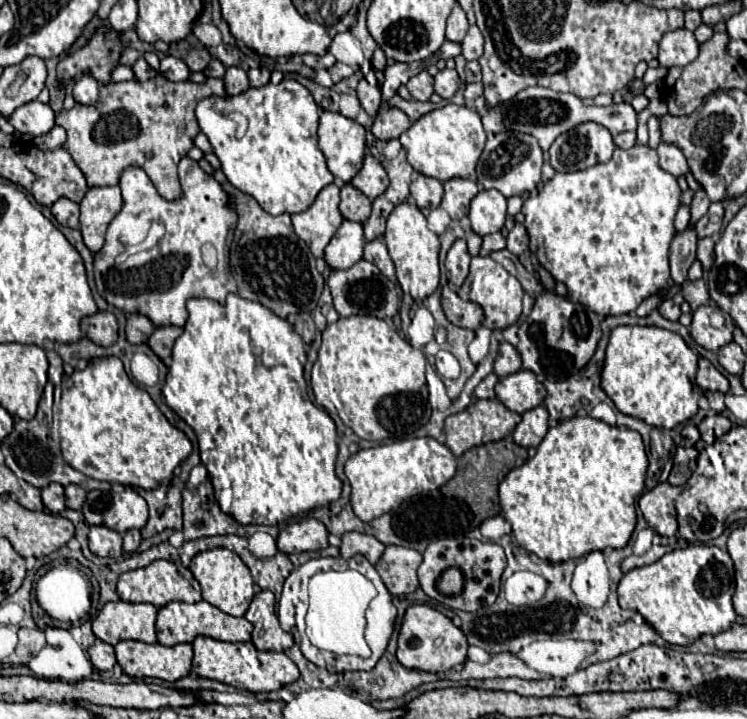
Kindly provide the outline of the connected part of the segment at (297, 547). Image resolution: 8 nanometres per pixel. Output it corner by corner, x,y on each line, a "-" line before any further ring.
313,517
289,523
277,535
277,547
281,553
287,555
301,551
319,551
327,545
327,529
321,521

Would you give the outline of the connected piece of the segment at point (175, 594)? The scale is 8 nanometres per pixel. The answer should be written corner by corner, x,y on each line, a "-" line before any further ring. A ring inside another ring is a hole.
153,561
147,567
127,571
117,581
117,593
123,601
131,603
151,603
157,609
171,603
171,601
185,601
185,603
197,603
201,601
201,591
193,589
191,580
193,575
189,570
189,579
182,575
173,561

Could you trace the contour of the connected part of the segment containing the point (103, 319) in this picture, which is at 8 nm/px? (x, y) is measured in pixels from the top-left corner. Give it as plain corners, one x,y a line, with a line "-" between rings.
97,311
81,321
81,329
85,337
89,337
95,345
109,347
117,341
117,319
113,313

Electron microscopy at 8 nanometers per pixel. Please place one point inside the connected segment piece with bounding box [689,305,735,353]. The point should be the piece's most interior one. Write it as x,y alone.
713,339

